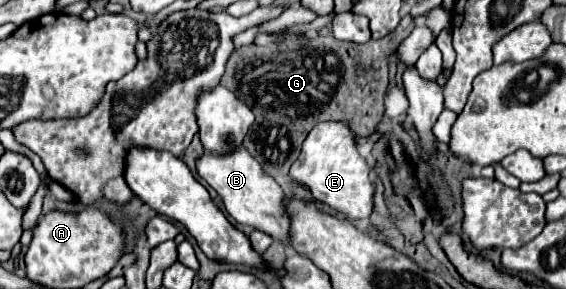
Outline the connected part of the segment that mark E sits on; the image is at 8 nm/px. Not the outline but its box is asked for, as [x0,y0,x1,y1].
[289,121,373,221]

